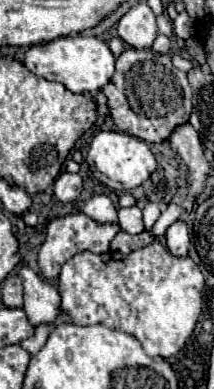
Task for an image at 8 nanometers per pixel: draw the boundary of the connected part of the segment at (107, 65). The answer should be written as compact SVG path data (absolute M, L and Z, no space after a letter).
M81 34L57 38L45 46L33 46L25 54L23 62L35 76L61 82L67 90L75 94L85 94L105 88L115 72L115 56L109 50L109 46L95 36L81 36Z

